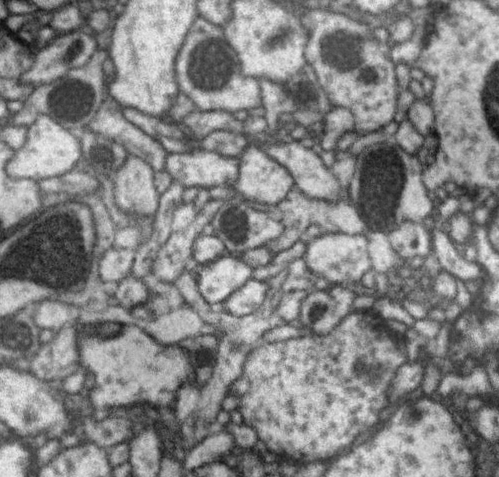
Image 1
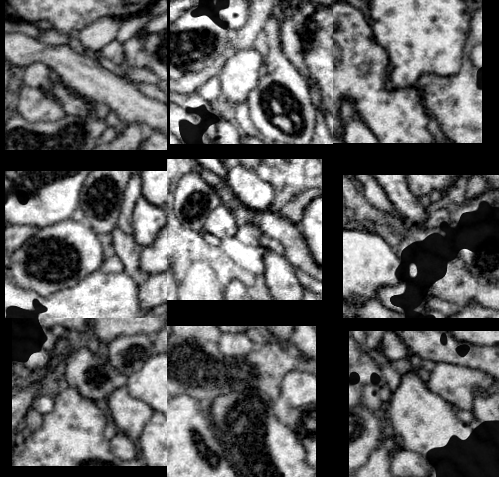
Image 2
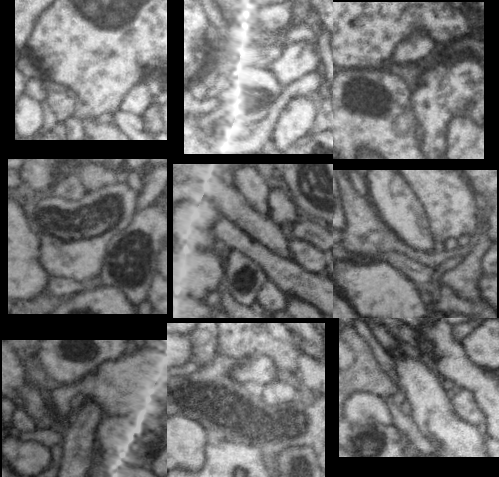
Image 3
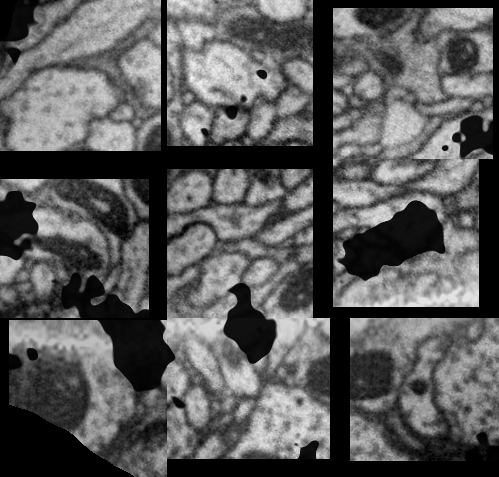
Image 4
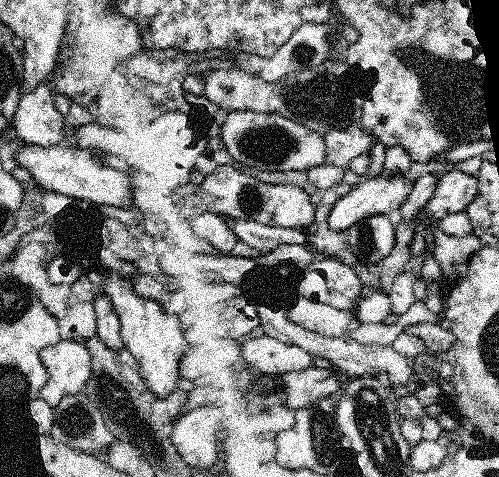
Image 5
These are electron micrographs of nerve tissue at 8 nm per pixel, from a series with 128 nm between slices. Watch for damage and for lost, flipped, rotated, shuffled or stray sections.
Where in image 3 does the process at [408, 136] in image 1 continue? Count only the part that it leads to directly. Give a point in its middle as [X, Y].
[261, 57]

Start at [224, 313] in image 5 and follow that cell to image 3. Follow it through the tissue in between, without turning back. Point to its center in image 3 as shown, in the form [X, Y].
[207, 269]

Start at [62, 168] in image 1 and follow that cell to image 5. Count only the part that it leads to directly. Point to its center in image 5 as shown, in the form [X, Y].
[67, 363]

